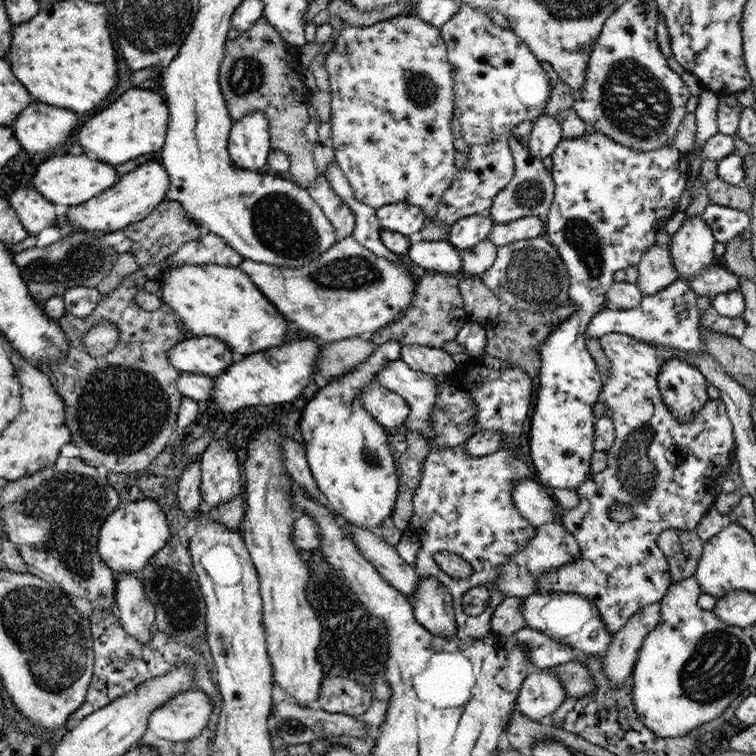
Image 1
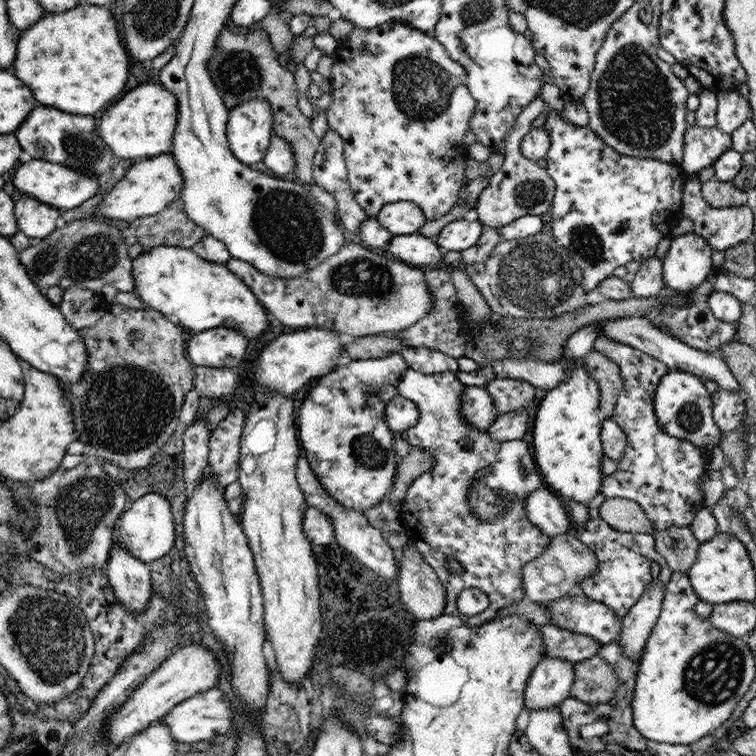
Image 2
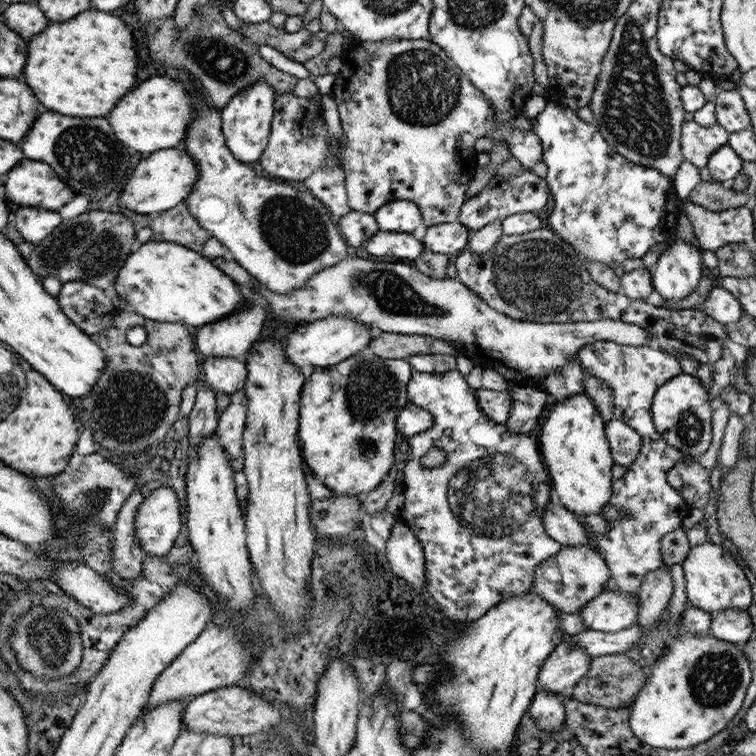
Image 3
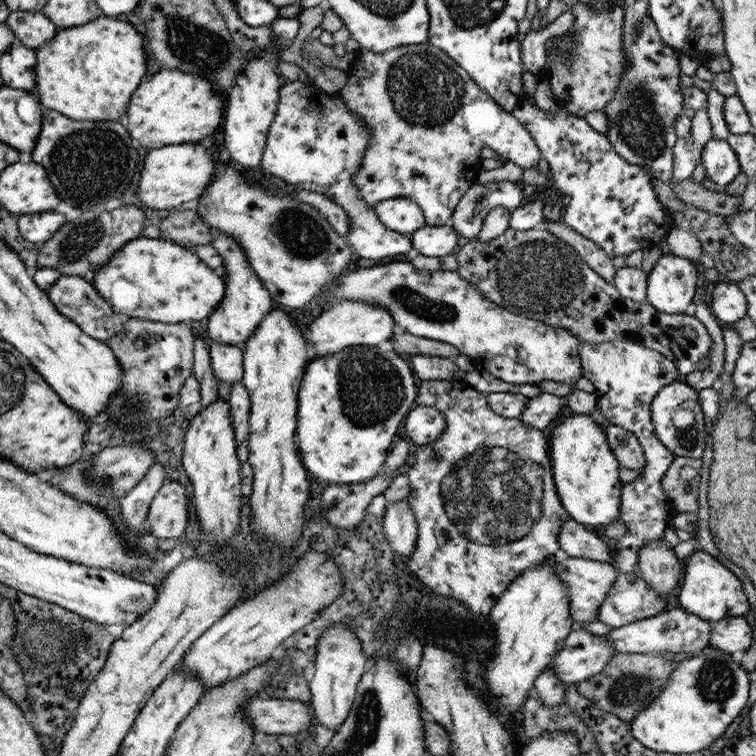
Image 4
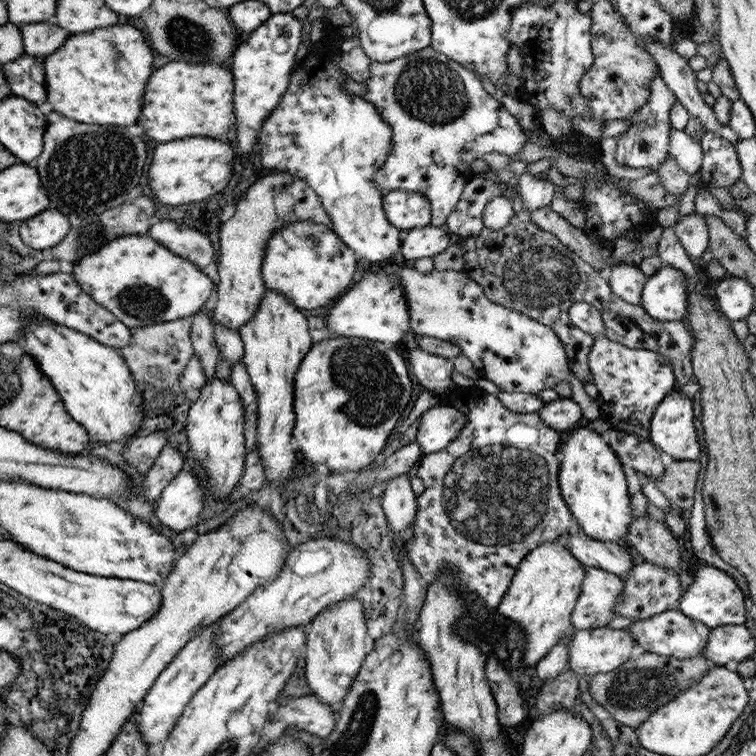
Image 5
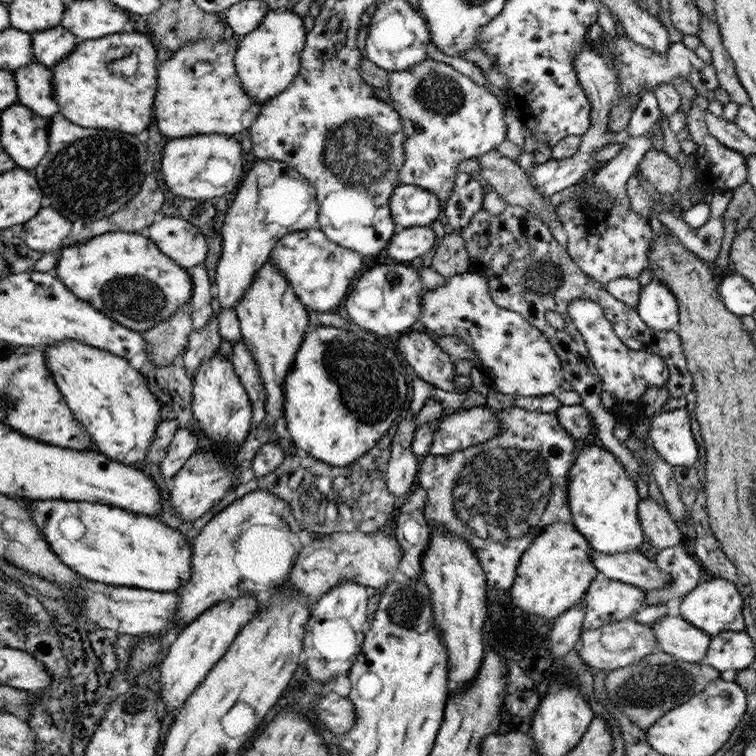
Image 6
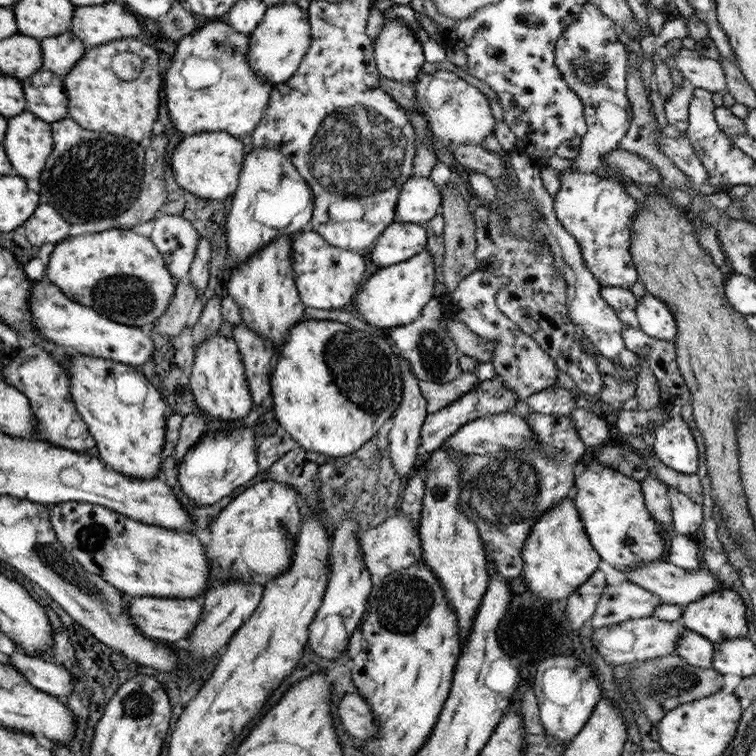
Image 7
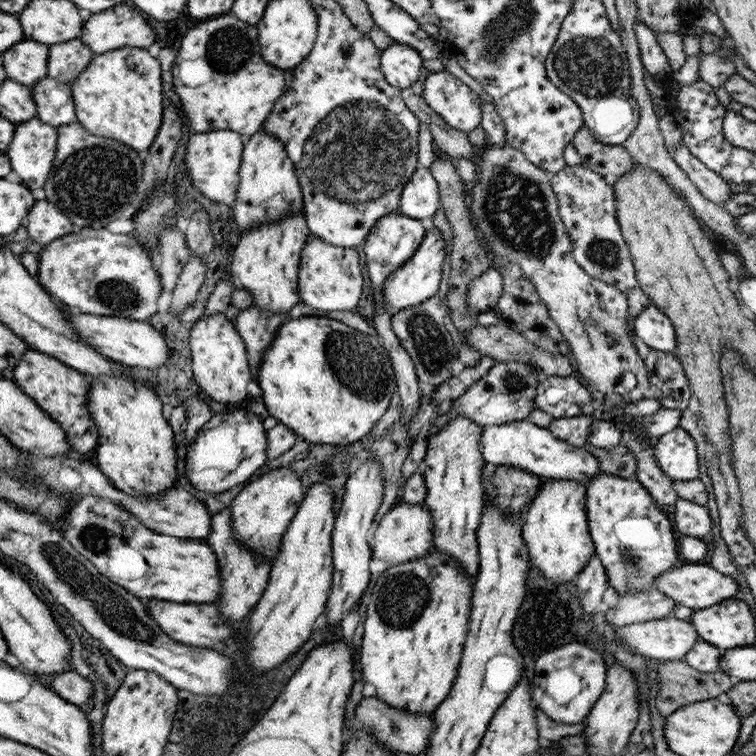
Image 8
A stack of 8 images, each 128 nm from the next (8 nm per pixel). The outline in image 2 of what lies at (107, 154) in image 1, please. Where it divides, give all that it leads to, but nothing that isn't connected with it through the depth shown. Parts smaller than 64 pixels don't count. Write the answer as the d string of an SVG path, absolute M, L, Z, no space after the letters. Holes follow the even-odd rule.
M146 83L131 89L122 96L104 116L98 117L100 138L104 138L112 148L112 154L118 159L138 158L138 156L154 157L169 153L174 142L176 123L178 122L178 108L176 96L162 84Z

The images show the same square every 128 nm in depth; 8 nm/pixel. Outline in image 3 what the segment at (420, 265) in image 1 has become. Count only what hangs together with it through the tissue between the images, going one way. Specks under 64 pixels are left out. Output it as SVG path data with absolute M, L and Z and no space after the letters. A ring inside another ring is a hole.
M381 229L362 246L374 256L392 256L403 260L416 260L424 253L424 243L412 233L384 232Z

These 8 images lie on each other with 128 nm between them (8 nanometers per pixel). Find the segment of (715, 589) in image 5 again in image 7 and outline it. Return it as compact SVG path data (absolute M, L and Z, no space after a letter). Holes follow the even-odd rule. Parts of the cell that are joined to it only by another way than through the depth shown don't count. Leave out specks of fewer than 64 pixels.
M722 587L716 591L692 601L683 608L680 621L698 634L708 638L713 643L719 643L726 639L748 636L748 622L746 620L746 606L740 594L727 587Z

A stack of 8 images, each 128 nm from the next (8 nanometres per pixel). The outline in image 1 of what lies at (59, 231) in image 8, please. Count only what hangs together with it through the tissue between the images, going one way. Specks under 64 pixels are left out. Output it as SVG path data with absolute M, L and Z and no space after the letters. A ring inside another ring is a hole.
M28 182L26 186L17 187L12 192L9 201L28 234L37 235L40 230L48 228L50 222L54 225L54 220L56 220L54 204L39 189L28 186Z

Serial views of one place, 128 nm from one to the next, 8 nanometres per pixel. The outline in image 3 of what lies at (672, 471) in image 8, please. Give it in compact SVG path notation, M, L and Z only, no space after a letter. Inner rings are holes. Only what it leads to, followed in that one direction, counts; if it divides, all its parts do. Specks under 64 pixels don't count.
M678 374L660 385L654 396L651 413L655 429L666 443L695 459L706 452L712 444L712 416L714 407L710 402L708 387L696 375Z

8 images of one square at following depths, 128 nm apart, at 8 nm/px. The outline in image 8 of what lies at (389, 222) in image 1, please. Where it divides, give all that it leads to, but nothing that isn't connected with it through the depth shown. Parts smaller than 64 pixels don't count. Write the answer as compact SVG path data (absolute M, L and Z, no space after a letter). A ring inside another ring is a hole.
M418 166L404 185L400 197L400 214L416 220L435 216L441 208L439 186L431 170Z

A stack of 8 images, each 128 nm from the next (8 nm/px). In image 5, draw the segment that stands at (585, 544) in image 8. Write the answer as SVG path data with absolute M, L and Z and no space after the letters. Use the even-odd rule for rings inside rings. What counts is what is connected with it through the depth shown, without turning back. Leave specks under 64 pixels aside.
M565 537L556 538L536 546L518 564L516 574L498 605L497 612L504 618L516 622L524 634L524 664L526 668L536 666L560 640L569 641L576 631L571 623L576 599L580 595L584 579L584 564L572 556L565 544Z

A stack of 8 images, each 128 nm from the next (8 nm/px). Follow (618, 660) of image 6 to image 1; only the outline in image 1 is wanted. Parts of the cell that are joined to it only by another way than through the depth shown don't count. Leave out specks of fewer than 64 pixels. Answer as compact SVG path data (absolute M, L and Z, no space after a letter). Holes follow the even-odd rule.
M531 667L516 699L516 711L537 723L548 721L565 698L566 690L551 668Z

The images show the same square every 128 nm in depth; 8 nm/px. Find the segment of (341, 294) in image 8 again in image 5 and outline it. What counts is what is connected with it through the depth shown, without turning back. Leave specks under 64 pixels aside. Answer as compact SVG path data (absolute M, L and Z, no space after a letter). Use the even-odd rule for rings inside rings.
M300 219L272 233L266 243L261 276L266 288L284 294L286 300L292 300L298 308L320 308L348 290L350 280L356 274L356 255L329 225Z

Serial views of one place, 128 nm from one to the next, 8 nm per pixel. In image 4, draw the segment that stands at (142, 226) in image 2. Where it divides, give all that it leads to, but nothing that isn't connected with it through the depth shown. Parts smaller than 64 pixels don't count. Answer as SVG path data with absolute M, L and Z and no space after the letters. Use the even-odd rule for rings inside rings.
M186 205L173 210L174 214L164 218L160 232L168 241L173 241L185 248L211 244L212 234L209 226L204 224L193 205Z

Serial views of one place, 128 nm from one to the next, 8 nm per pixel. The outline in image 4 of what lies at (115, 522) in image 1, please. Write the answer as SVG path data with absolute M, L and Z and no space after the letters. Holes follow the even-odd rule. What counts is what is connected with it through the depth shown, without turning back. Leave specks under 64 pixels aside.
M179 481L162 485L150 503L148 522L156 538L179 538L188 525L190 492Z

